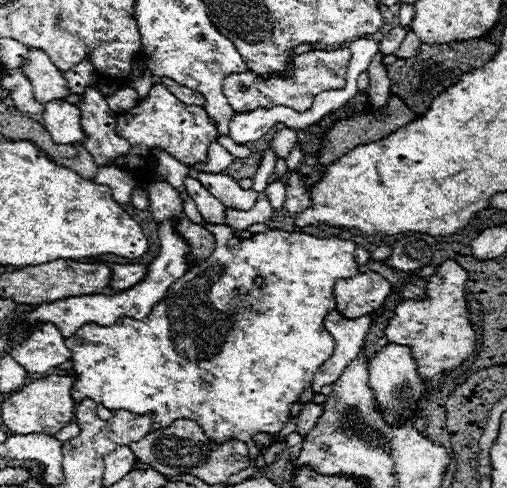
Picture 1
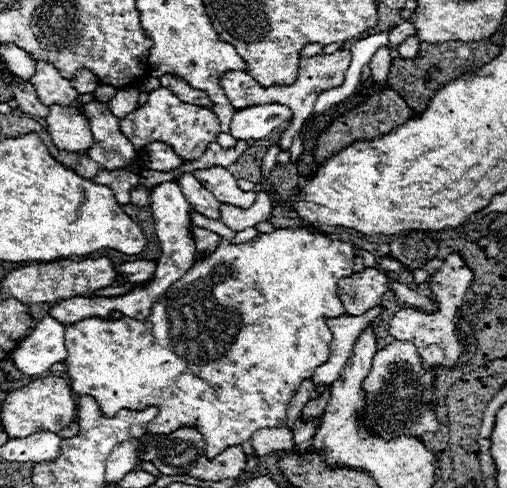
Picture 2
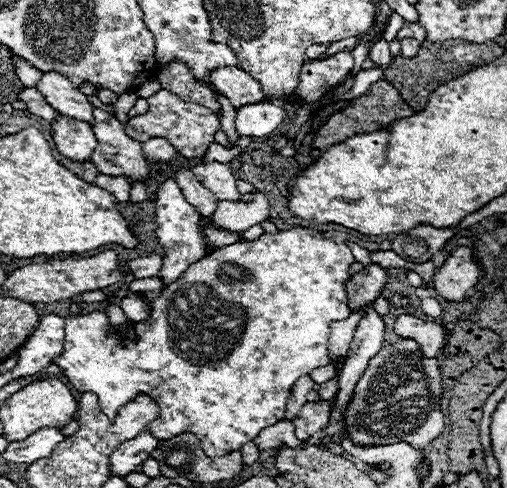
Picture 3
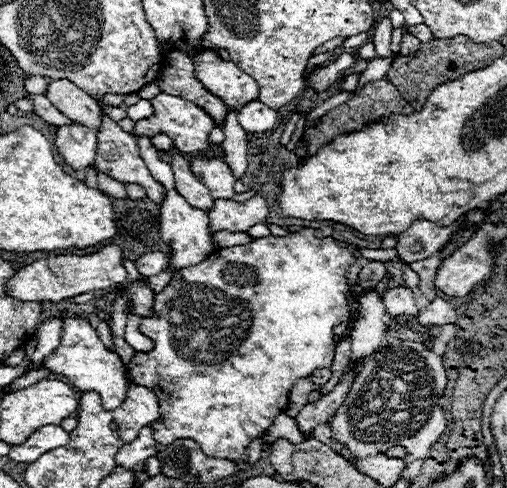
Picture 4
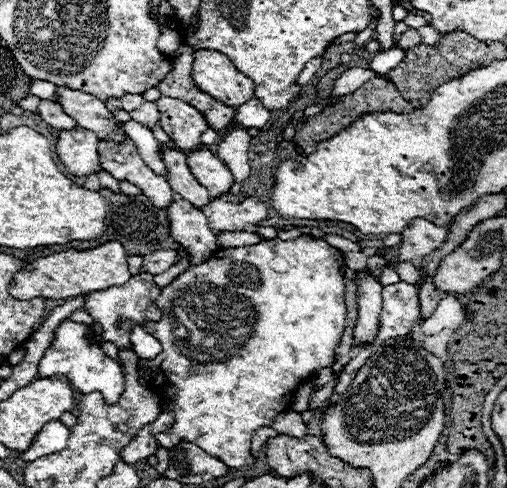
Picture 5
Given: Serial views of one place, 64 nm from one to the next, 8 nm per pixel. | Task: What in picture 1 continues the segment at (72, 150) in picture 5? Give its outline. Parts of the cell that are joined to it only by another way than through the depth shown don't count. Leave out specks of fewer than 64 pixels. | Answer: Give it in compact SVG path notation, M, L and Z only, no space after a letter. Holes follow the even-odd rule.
M52 100L44 104L44 128L50 132L56 144L84 142L84 130L80 124L80 110L64 100Z

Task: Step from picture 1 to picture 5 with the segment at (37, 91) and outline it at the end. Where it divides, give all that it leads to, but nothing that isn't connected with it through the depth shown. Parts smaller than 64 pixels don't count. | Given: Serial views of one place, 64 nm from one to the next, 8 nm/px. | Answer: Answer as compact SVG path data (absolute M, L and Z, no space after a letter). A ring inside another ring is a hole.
M56 86L54 102L58 102L62 110L66 110L66 114L76 120L78 126L94 130L94 134L98 134L100 138L114 138L116 142L120 142L126 136L120 122L114 120L112 112L104 106L104 102L82 90Z

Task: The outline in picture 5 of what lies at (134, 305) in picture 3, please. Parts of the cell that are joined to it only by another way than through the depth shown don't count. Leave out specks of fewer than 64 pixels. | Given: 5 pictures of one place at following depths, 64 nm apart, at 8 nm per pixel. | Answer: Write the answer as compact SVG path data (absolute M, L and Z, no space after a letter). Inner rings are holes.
M134 324L130 328L130 342L134 346L134 352L140 358L154 358L158 354L158 350L160 350L160 348L148 348L152 342L158 342L158 340L154 340L150 334L146 334L140 324Z

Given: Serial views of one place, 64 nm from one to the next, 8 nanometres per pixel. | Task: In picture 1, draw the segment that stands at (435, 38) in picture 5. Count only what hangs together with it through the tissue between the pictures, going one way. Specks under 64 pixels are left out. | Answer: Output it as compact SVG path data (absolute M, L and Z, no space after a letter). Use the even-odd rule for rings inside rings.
M392 28L390 32L386 32L384 36L382 36L382 40L380 40L380 46L378 46L378 52L380 54L384 54L384 56L388 56L388 54L394 54L396 50L398 50L398 46L402 44L402 40L404 40L404 36L408 34L408 30L410 28Z

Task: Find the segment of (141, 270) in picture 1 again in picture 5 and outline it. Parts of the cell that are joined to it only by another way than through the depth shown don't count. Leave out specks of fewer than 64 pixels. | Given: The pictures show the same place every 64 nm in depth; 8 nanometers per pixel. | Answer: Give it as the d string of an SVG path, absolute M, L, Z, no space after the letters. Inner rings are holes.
M158 250L158 252L146 254L144 262L142 262L142 270L156 276L156 274L168 270L170 266L174 266L178 262L178 258L180 258L180 254L176 250Z

